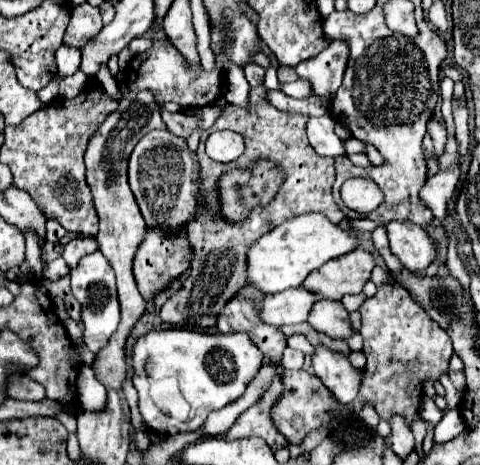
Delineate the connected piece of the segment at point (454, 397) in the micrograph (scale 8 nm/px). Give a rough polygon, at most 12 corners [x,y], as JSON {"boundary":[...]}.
{"boundary":[[448,374],[440,378],[444,386],[447,408],[461,406],[462,394],[450,382]]}

